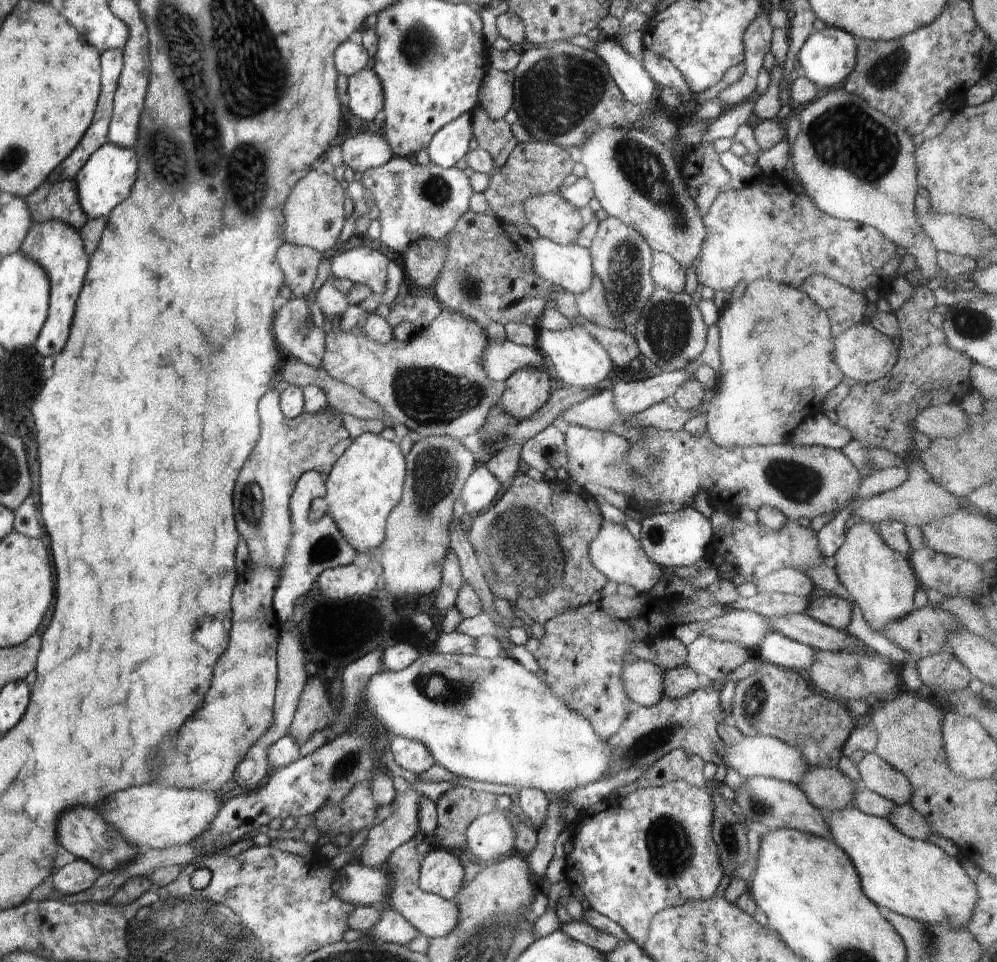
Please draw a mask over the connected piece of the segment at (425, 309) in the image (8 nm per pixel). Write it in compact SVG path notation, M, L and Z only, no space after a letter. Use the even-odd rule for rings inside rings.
M408 293L405 298L390 308L386 316L388 324L394 330L400 323L409 322L415 326L417 331L426 329L432 320L435 320L442 310L440 303L426 293Z

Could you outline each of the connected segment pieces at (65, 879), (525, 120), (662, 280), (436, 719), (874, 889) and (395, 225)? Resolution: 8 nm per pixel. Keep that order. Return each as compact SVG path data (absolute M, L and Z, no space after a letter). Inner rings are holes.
M76 859L52 876L53 889L64 896L86 891L103 874L86 860Z
M559 41L554 46L537 46L521 55L522 59L514 70L511 110L518 113L520 122L533 140L552 142L563 149L570 146L580 149L584 141L596 130L632 126L631 123L644 114L643 107L632 105L624 99L618 86L614 84L606 64L593 50L584 50L574 46L570 41Z
M653 252L651 269L652 280L657 288L670 293L683 293L686 286L686 271L682 266L664 252Z
M420 654L417 660L414 660L410 666L404 668L402 671L390 672L384 669L378 674L374 674L370 678L370 684L366 686L366 694L364 700L364 708L366 712L372 712L371 715L378 723L383 733L389 736L402 736L408 740L416 740L423 746L428 748L430 754L434 758L434 763L439 764L442 768L446 768L456 777L469 778L475 781L482 781L488 783L495 783L496 785L511 785L518 789L534 788L542 790L546 794L562 794L564 792L573 791L577 788L586 787L596 781L604 780L610 774L610 742L602 740L602 736L598 736L598 732L594 730L592 722L582 716L580 712L576 712L574 708L570 708L566 702L562 702L558 696L554 695L552 688L546 684L545 681L528 672L516 660L506 658L504 655L497 658L483 658L476 654L470 655L450 655L450 654Z
M847 806L843 810L826 815L832 842L850 858L853 866L858 870L864 894L874 904L932 924L938 924L948 918L946 924L950 924L952 930L967 928L972 922L974 908L978 902L976 884L963 870L958 858L949 856L932 842L905 836L894 824L890 824L888 819L866 815L858 808Z
M411 157L393 158L382 167L364 170L362 186L374 196L378 207L381 232L377 240L384 243L386 249L403 253L410 244L422 239L443 241L454 229L456 222L469 210L469 199L473 194L468 176L462 170L451 167L444 169L436 164L418 164Z

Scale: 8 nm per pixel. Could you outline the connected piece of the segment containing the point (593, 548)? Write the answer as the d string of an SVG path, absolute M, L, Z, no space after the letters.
M603 520L599 536L588 546L588 556L592 566L606 576L606 580L619 584L633 586L638 595L648 594L654 584L660 580L663 571L658 564L654 564L644 552L640 539L636 540L628 531L625 524Z

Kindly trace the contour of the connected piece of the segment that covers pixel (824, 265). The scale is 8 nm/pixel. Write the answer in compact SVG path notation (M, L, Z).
M761 175L755 178L751 183L748 183L744 188L738 188L738 190L725 190L720 191L718 198L712 202L712 206L708 210L708 213L703 217L703 224L705 226L706 235L704 236L704 241L702 242L702 250L700 250L700 256L696 258L694 266L692 269L696 274L696 279L698 284L714 289L714 291L720 290L734 290L740 282L744 284L752 284L756 282L758 278L772 278L776 282L782 282L782 284L788 284L788 286L794 286L794 288L800 288L802 282L810 276L810 274L824 274L827 278L834 280L839 285L846 286L850 290L854 290L859 294L864 294L868 288L872 286L879 286L879 283L888 277L894 278L897 276L898 268L900 268L901 258L898 257L896 253L896 246L890 241L886 240L878 230L875 230L872 226L855 223L854 221L846 221L843 219L838 219L832 216L826 216L824 212L820 212L814 202L806 196L806 194L796 194L792 191L787 181L782 176L772 175Z

